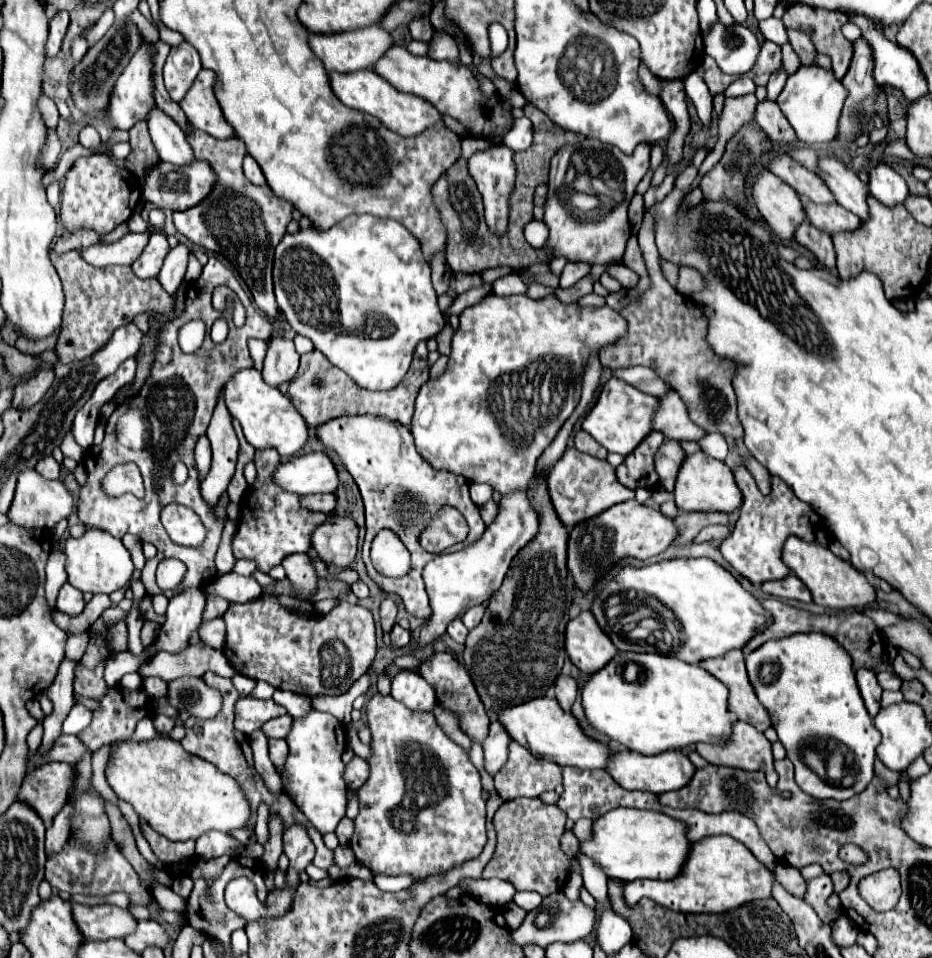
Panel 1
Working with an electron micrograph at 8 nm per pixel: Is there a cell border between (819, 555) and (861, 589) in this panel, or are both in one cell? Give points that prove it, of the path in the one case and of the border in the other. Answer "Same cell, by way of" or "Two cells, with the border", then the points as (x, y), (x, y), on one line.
Same cell, by way of (851, 575)

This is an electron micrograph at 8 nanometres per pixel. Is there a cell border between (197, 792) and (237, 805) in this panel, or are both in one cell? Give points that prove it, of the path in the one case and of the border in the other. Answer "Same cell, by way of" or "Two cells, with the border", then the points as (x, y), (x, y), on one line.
Same cell, by way of (217, 800)

